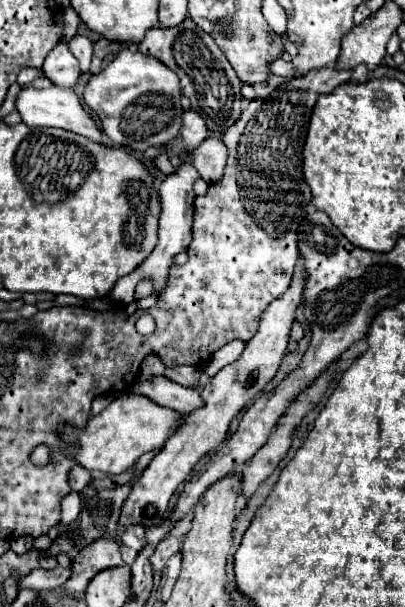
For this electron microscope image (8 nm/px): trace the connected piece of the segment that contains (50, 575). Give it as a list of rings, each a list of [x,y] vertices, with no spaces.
[[[57,565],[55,569],[33,569],[25,579],[19,581],[19,587],[29,587],[33,591],[41,589],[55,589],[63,587],[65,581],[71,577],[71,567]]]

